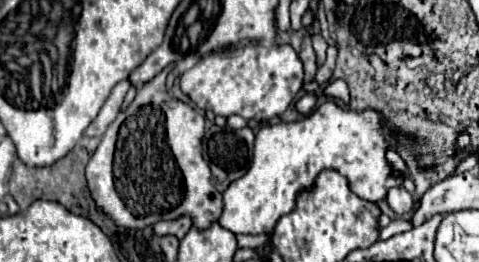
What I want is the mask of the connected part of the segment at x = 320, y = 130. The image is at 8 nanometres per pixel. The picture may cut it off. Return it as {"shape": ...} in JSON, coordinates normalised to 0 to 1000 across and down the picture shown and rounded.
{"shape":[[[676,389],[664,420],[643,435],[635,458],[589,466],[589,473],[543,489],[534,504],[526,634],[505,679],[489,687],[468,725],[468,802],[455,847],[489,893],[551,893],[551,885],[564,893],[576,847],[585,840],[585,824],[614,802],[618,740],[635,718],[647,718],[656,702],[656,679],[676,641],[706,649],[714,672],[722,672],[739,740],[806,740],[818,710],[839,710],[839,679],[823,679],[818,641],[806,618],[806,573],[823,557],[827,542],[810,519],[810,496],[802,489],[793,435],[785,420],[735,427],[735,420],[714,420],[697,389]]]}

